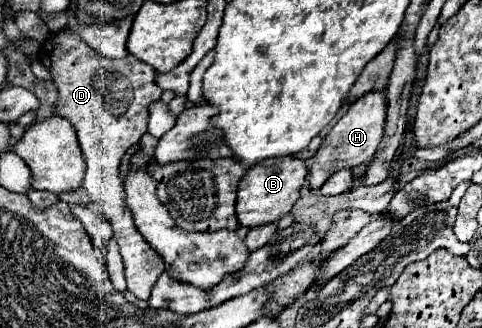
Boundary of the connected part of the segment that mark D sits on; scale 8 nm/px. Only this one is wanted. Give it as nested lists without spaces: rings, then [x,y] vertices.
[[[62,29],[58,33],[52,33],[40,47],[40,53],[38,53],[38,59],[42,65],[46,65],[46,69],[50,71],[52,75],[52,81],[56,83],[58,87],[58,101],[56,101],[56,109],[58,109],[58,115],[62,115],[64,119],[68,119],[74,129],[76,129],[76,135],[78,135],[78,143],[82,147],[82,155],[84,155],[84,161],[86,161],[86,177],[84,177],[84,183],[82,187],[90,193],[92,197],[92,203],[96,207],[98,213],[106,215],[110,225],[112,225],[112,231],[114,231],[114,237],[118,241],[118,247],[120,247],[120,255],[124,259],[124,271],[126,271],[126,281],[128,281],[128,291],[132,295],[136,295],[138,299],[142,301],[148,301],[150,297],[150,291],[152,291],[152,285],[156,283],[156,277],[162,275],[164,271],[164,259],[148,245],[148,241],[144,241],[144,237],[140,235],[140,231],[136,229],[134,221],[132,221],[132,213],[128,211],[128,205],[124,203],[124,189],[122,189],[122,181],[120,181],[120,161],[124,157],[124,153],[128,151],[130,145],[138,143],[140,137],[146,133],[146,125],[148,125],[148,113],[150,113],[150,105],[160,101],[160,87],[156,85],[156,71],[144,63],[144,61],[138,61],[136,57],[126,57],[126,59],[106,59],[106,57],[98,57],[98,53],[92,53],[92,49],[76,35],[76,33],[70,33],[68,29]]]

